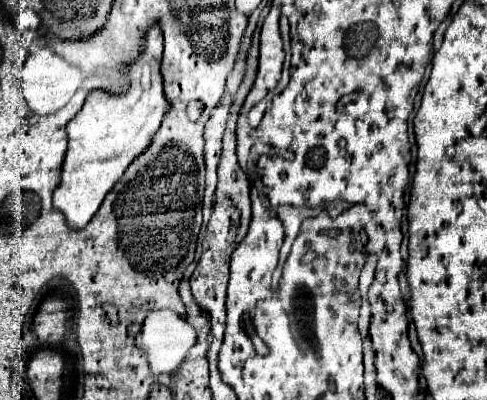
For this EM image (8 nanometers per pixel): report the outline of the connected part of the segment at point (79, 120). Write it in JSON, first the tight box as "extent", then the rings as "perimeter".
{"extent":[53,26,169,228],"perimeter":[[[153,26],[145,38],[145,50],[131,64],[129,78],[131,86],[127,94],[107,94],[103,90],[91,92],[85,102],[85,108],[71,120],[67,126],[69,148],[63,162],[61,184],[53,194],[53,206],[61,210],[71,228],[83,228],[93,214],[99,210],[103,198],[109,188],[123,176],[127,164],[147,148],[155,130],[169,108],[163,96],[163,80],[161,80],[161,54],[163,54],[163,36],[159,26]]]}

